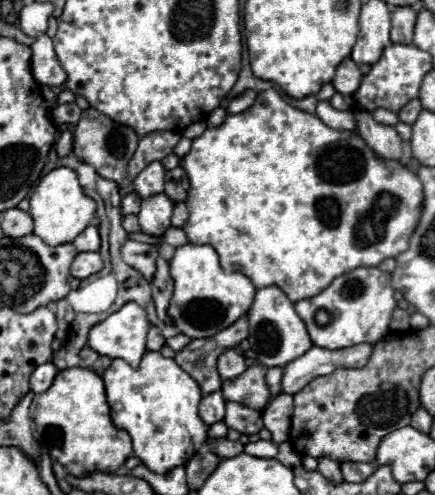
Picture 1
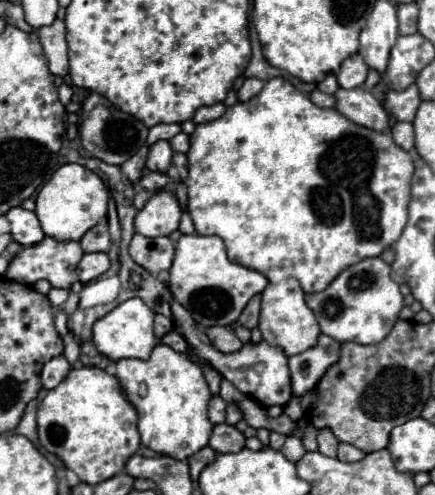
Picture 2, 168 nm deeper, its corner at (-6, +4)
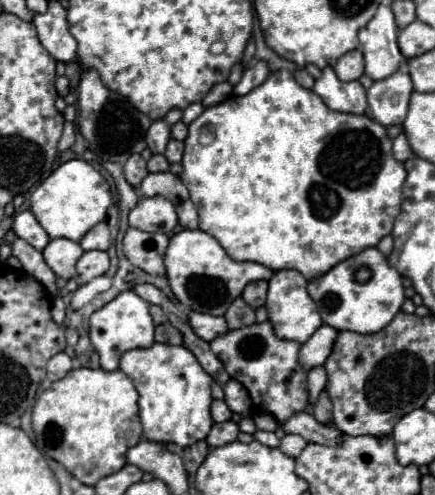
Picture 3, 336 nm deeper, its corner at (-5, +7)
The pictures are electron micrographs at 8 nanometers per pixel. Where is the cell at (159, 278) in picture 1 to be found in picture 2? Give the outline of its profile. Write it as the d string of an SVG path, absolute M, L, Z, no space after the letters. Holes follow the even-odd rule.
M176 300L170 302L172 308L172 318L174 318L174 326L180 330L180 334L186 338L186 342L194 348L196 356L200 356L200 360L208 362L212 368L216 368L228 382L232 382L242 394L250 396L252 400L260 402L264 408L268 406L284 406L290 396L292 396L292 386L290 386L290 370L288 370L288 358L284 356L284 352L280 348L272 348L266 342L260 344L244 344L242 350L234 352L234 354L222 354L218 350L212 348L208 336L204 332L200 332L196 328L196 322L192 320L192 316L188 316L188 310L182 308ZM288 384L288 390L286 390Z

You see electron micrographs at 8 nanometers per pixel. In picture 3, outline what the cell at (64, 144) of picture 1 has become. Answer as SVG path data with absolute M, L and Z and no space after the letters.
M65 123L65 131L63 131L63 137L59 141L59 151L67 151L75 141L75 127L73 123Z

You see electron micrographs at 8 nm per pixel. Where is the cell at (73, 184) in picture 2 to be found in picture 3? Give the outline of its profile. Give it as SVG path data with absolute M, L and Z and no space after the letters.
M73 159L59 165L33 193L31 211L47 231L51 239L71 239L81 241L81 237L107 219L107 209L111 205L111 189L103 175L83 159Z

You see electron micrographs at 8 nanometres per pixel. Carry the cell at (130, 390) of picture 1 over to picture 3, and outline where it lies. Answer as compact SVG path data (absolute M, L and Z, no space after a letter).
M153 343L147 349L131 349L121 357L121 371L139 391L139 417L145 439L189 447L207 437L213 425L209 413L213 379L187 347Z

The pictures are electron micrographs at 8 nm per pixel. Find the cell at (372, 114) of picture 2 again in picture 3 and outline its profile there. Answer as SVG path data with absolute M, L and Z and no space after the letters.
M327 65L321 71L321 77L315 79L313 91L325 101L333 111L361 115L367 111L367 93L359 81L343 83L337 79L335 71Z

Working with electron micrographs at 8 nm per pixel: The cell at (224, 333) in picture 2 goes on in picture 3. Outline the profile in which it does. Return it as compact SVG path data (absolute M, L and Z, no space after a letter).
M189 313L191 329L199 333L203 341L213 341L215 337L227 333L227 321L225 317L211 317L207 313Z

